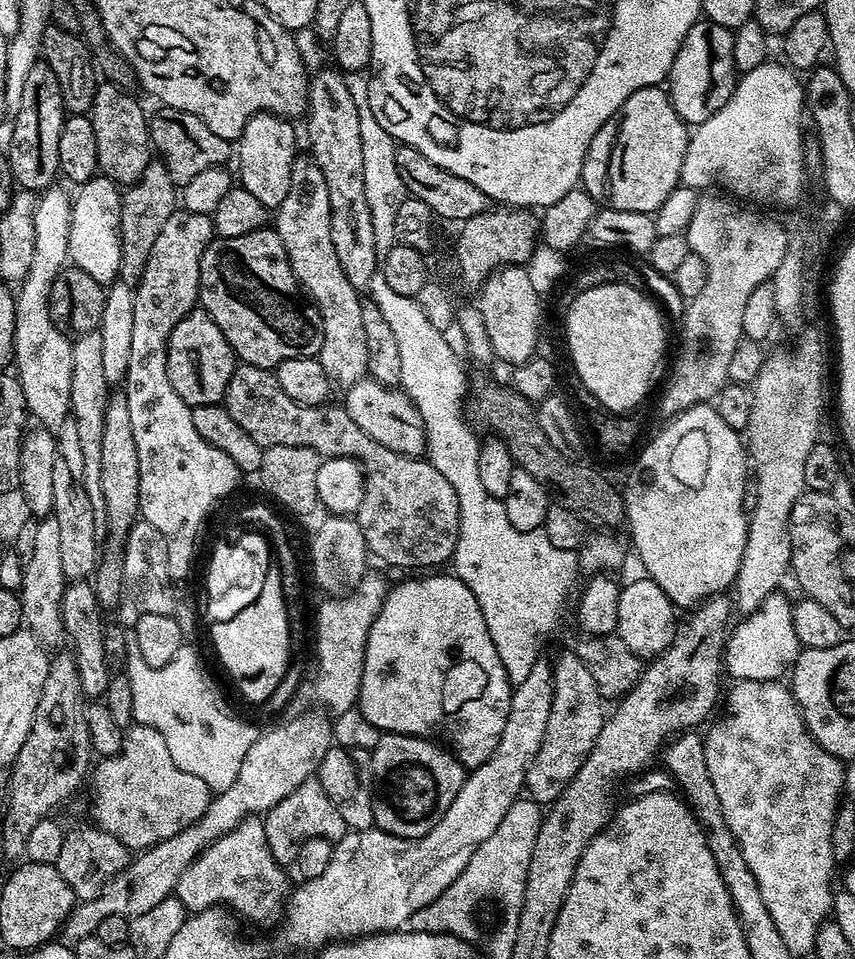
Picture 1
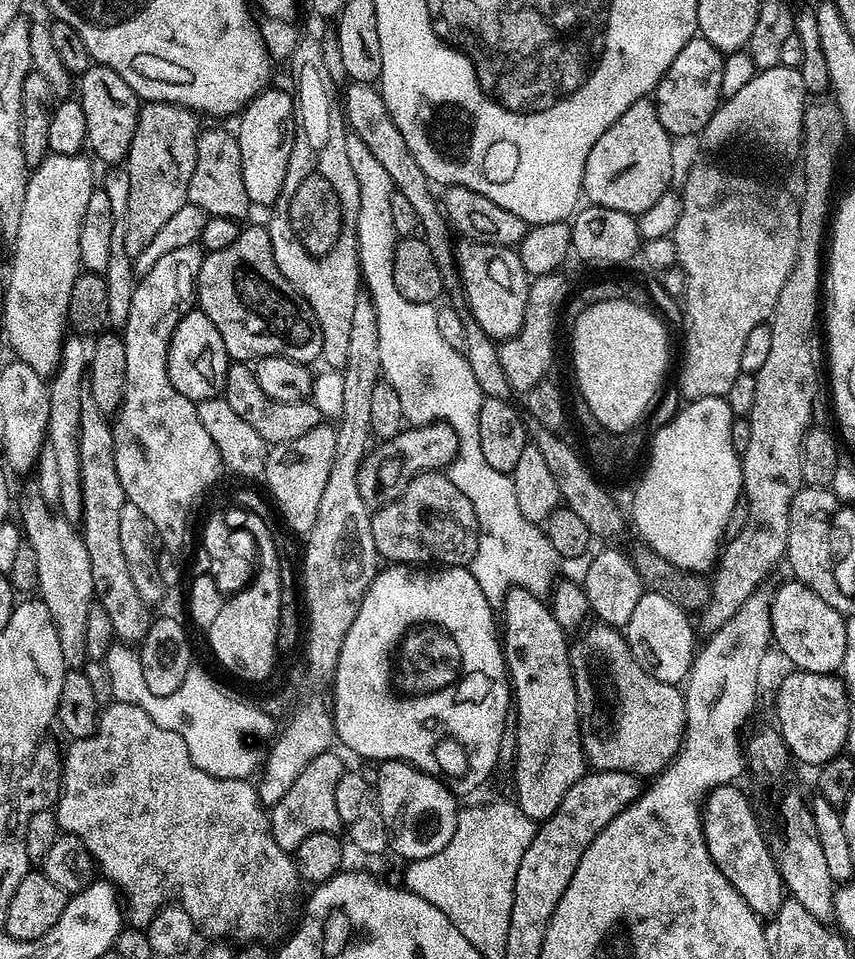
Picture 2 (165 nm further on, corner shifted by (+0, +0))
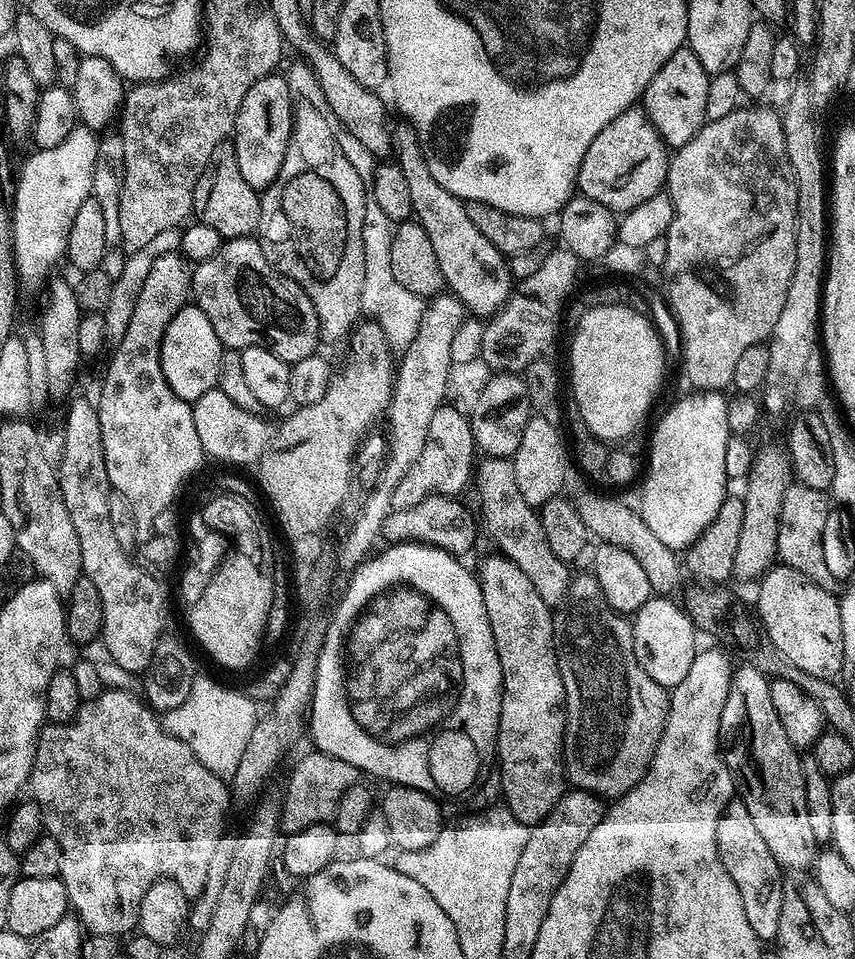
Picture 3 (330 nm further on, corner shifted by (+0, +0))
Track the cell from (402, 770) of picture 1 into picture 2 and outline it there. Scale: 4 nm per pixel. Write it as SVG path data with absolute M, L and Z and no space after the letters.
M386 760L379 765L374 780L374 799L380 808L387 832L387 847L397 852L404 862L430 858L454 838L460 817L456 808L457 793L440 776L418 770L406 760Z

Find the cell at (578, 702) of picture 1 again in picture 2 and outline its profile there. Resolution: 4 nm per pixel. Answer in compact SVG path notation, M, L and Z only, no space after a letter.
M511 588L502 605L502 647L504 667L508 669L508 682L514 701L514 728L516 724L516 796L514 803L526 818L543 822L562 806L566 790L586 775L586 761L580 741L580 715L578 698L574 690L572 667L568 657L569 637L566 629L558 626L551 607L541 597L525 588Z

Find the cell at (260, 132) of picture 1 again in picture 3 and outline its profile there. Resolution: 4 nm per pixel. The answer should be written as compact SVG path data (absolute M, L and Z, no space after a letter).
M283 75L264 76L250 90L246 90L246 98L242 98L242 106L236 115L234 143L238 170L242 170L242 178L250 182L257 190L270 187L278 178L278 170L282 170L282 162L286 158L288 144L292 140L292 95L287 79Z

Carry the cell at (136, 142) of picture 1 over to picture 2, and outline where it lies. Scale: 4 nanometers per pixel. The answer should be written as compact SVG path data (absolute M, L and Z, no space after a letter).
M93 63L78 76L78 99L82 114L86 114L87 147L92 148L91 155L104 163L104 166L116 166L127 161L130 142L138 122L142 101L130 86L114 70L103 64Z

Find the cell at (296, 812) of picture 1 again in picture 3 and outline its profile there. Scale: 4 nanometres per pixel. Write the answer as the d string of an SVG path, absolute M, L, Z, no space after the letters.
M315 750L309 752L309 756L302 757L301 760L293 766L292 778L288 782L288 794L284 794L282 798L284 801L284 809L282 810L280 826L285 833L306 830L306 826L329 823L336 815L338 802L342 802L342 794L346 794L346 790L350 790L350 786L359 784L362 780L361 772L354 766L350 766L350 762L342 762L340 758L327 756L324 752Z

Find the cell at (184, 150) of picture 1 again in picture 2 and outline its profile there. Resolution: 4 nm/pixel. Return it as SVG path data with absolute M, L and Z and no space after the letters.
M212 128L208 132L207 129L201 131L199 138L196 139L196 161L188 183L187 203L196 204L208 216L221 216L237 222L243 221L243 216L250 211L246 186L242 186L242 154L231 131L228 133L224 128Z

